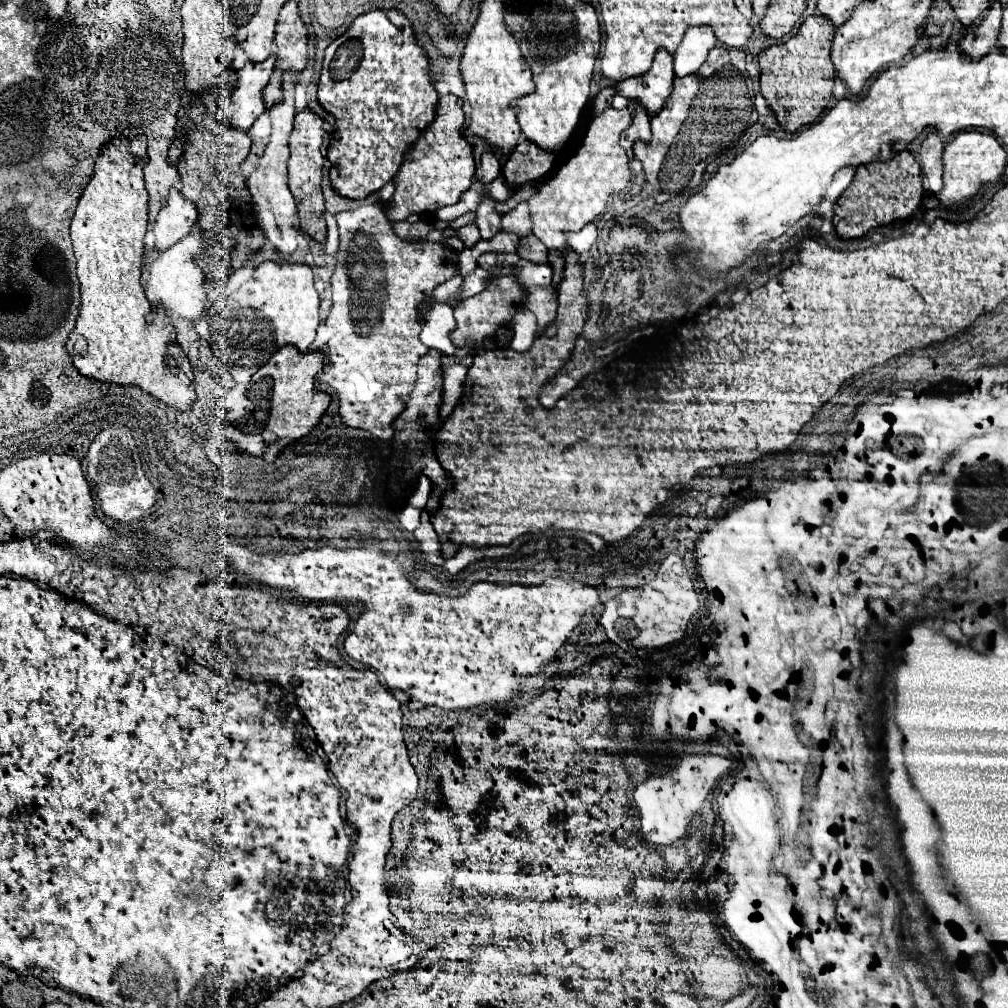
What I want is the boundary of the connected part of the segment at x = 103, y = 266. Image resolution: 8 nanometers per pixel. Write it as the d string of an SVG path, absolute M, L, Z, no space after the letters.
M111 140L107 148L103 148L103 152L99 154L99 160L95 164L95 176L91 178L79 200L71 222L71 240L77 258L77 276L81 282L81 312L65 348L81 376L119 386L139 386L159 402L185 412L187 408L181 408L179 404L179 392L187 392L187 382L193 380L189 358L175 342L175 328L171 326L163 310L157 312L153 322L145 320L145 316L151 312L151 304L147 302L143 286L139 282L143 236L147 228L147 190L141 172L145 160L145 140Z

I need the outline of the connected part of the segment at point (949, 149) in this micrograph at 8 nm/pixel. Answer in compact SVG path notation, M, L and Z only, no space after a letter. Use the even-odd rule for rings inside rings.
M965 130L955 134L955 138L945 146L943 154L945 162L945 174L943 174L943 190L939 192L939 202L945 208L963 208L967 202L977 198L985 184L997 182L1005 174L1007 166L1007 152L1003 150L1001 142L991 136L983 134L979 130Z

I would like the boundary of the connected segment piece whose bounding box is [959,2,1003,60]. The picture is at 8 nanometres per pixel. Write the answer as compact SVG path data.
M993 2L981 26L969 30L965 40L959 42L959 52L969 56L971 60L979 60L987 56L987 52L993 52L997 46L997 36L1001 28L1001 12L1003 12L1003 6L999 2Z

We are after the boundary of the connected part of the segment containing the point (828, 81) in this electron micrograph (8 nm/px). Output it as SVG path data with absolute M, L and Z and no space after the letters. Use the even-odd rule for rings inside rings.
M811 16L799 32L787 42L775 44L759 54L761 94L773 110L779 126L787 132L797 132L801 126L813 124L831 102L835 68L831 62L831 42L835 28L823 16Z

